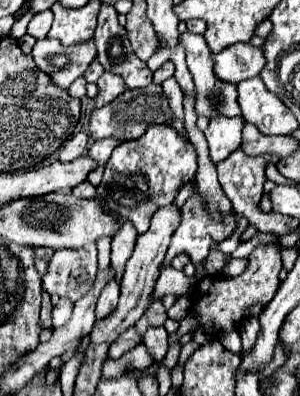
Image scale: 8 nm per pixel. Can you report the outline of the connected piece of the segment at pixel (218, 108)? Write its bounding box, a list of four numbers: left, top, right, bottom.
[180,31,242,117]

